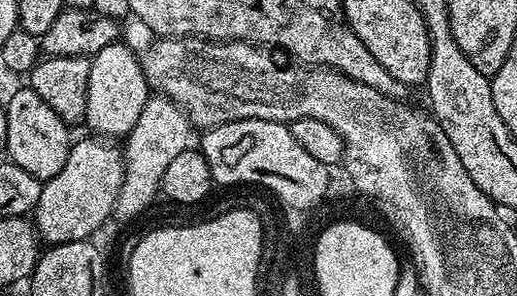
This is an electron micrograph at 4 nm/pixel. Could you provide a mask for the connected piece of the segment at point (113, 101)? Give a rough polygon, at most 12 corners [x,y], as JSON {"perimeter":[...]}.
{"perimeter":[[105,45],[89,69],[85,123],[127,136],[149,88],[140,56]]}

